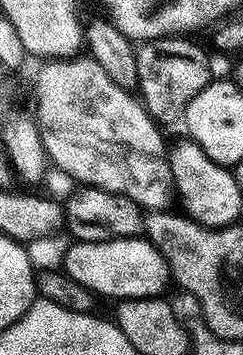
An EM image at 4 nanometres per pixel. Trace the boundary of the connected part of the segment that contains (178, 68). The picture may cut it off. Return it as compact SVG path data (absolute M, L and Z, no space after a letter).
M188 38L149 40L136 48L138 62L138 96L144 109L161 126L176 124L185 119L190 102L214 79L208 56L191 44Z

